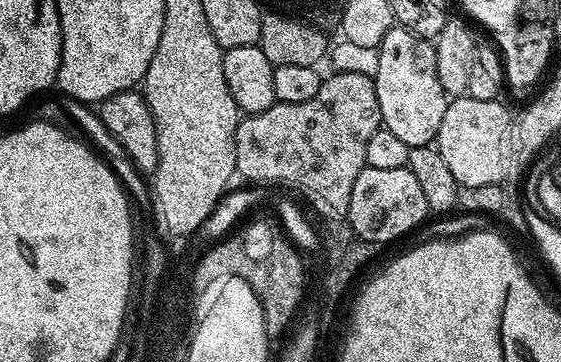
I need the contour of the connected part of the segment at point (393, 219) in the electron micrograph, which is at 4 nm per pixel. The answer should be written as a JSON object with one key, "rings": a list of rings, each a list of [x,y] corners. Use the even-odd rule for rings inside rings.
{"rings":[[[406,168],[362,169],[352,184],[352,200],[348,204],[348,225],[355,230],[357,237],[367,244],[374,242],[394,242],[414,230],[428,218],[424,192],[416,176]]]}

